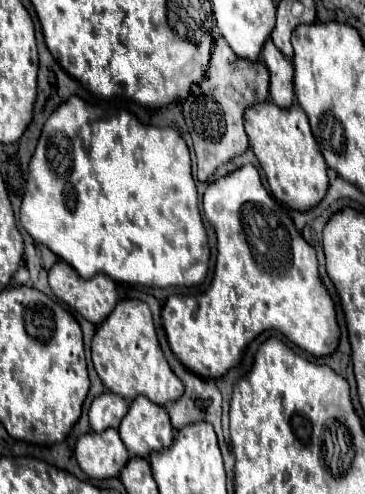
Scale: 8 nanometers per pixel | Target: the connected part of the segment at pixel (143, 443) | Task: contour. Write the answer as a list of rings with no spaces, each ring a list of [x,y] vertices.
[[[138,396],[130,404],[130,410],[120,424],[120,438],[122,438],[122,442],[126,444],[126,448],[132,456],[148,458],[152,452],[162,452],[174,442],[174,430],[172,430],[172,424],[170,424],[170,416],[162,406],[150,402],[144,396]]]

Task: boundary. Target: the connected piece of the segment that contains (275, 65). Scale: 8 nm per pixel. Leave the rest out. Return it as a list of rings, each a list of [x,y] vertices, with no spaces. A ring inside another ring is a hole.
[[[268,40],[262,50],[262,62],[266,64],[270,72],[270,96],[276,106],[290,108],[294,102],[294,68],[288,58],[282,56],[282,52]]]

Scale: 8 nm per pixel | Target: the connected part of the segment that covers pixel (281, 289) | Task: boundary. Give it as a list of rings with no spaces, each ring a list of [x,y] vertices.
[[[250,164],[212,182],[204,192],[204,214],[216,228],[218,260],[214,280],[202,296],[170,296],[162,310],[168,344],[176,358],[200,378],[220,378],[242,362],[248,344],[264,330],[280,330],[292,344],[320,358],[330,356],[340,344],[334,300],[318,276],[314,248],[296,230],[288,212],[262,186],[258,170]]]

